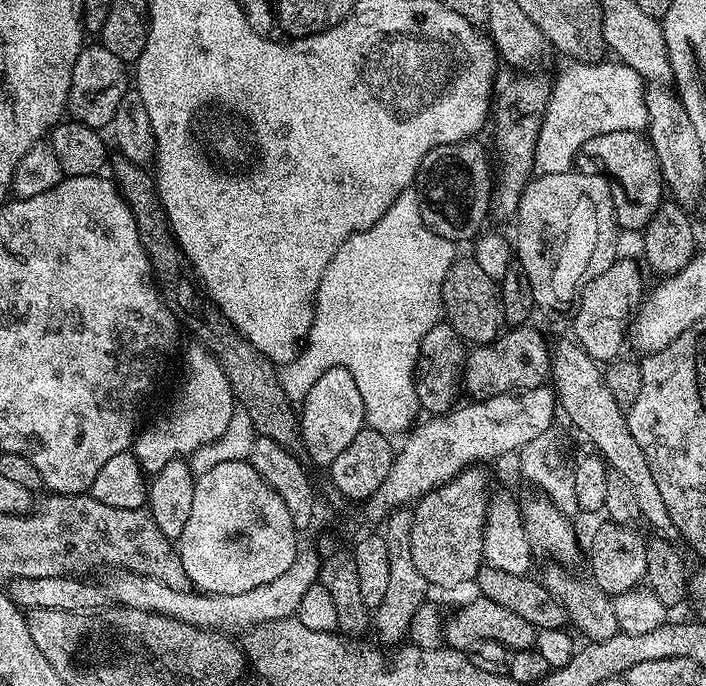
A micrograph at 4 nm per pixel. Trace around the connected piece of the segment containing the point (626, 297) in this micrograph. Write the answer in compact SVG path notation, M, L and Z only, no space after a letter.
M618 258L612 263L610 270L602 270L598 278L591 280L581 290L580 298L574 305L574 315L571 317L571 335L590 359L611 362L621 355L620 347L626 344L634 313L642 304L641 288L639 266L632 260Z

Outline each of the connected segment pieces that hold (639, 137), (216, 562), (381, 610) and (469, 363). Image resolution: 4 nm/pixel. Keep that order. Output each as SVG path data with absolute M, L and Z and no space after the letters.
M630 130L600 134L582 146L578 164L581 169L597 173L608 180L616 223L621 229L639 233L650 222L665 199L666 185L658 158L647 135Z
M251 462L219 463L206 474L195 477L194 504L178 539L182 570L190 578L193 589L214 594L242 594L254 590L254 586L266 586L266 582L274 582L274 578L290 570L290 562L294 562L298 551L296 536L298 530L290 518L290 510L286 510L282 498L278 498Z
M405 506L391 512L388 519L383 521L382 535L386 542L386 555L390 557L390 579L386 586L386 595L382 602L374 609L374 632L380 635L379 643L384 646L396 646L400 639L408 636L408 628L416 611L424 605L430 585L422 574L418 574L418 566L414 566L414 558L410 554L410 530L412 529L411 507Z
M512 326L501 331L491 344L473 347L464 362L462 388L472 398L525 392L545 387L550 376L550 344L533 326Z

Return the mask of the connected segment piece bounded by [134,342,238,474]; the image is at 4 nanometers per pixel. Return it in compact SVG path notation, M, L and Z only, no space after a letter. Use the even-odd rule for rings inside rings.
M192 342L192 345L184 352L184 381L172 400L165 416L160 416L149 428L141 427L134 437L134 455L145 473L155 474L162 470L171 460L188 458L192 452L199 450L204 444L212 443L225 435L230 420L237 411L238 401L233 393L232 384L228 376L222 370L222 366L212 356L207 348L199 343Z

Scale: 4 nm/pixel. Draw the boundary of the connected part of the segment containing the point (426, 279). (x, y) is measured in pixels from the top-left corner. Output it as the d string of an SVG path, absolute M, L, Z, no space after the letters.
M412 190L398 194L398 198L394 198L390 210L386 210L386 214L382 214L382 218L378 218L378 222L374 222L374 226L370 226L364 232L355 232L350 238L346 238L346 242L342 242L342 246L338 246L334 258L330 258L330 262L322 274L322 282L316 291L312 325L306 339L303 341L302 347L290 364L285 364L279 369L280 385L288 399L293 402L302 402L306 398L306 394L310 394L310 386L314 386L314 382L318 378L322 378L322 374L326 374L326 370L345 368L354 376L354 382L358 382L358 394L362 396L364 419L367 427L378 430L383 436L389 438L396 438L399 432L401 434L407 433L417 423L416 412L419 413L421 411L418 394L416 393L416 359L418 358L418 350L420 349L422 338L426 338L426 330L430 330L435 324L441 323L442 309L444 307L442 286L446 282L446 274L452 268L453 262L458 258L456 248L457 245L453 241L434 234L434 230L430 230L426 226L426 222L420 213L420 197Z

